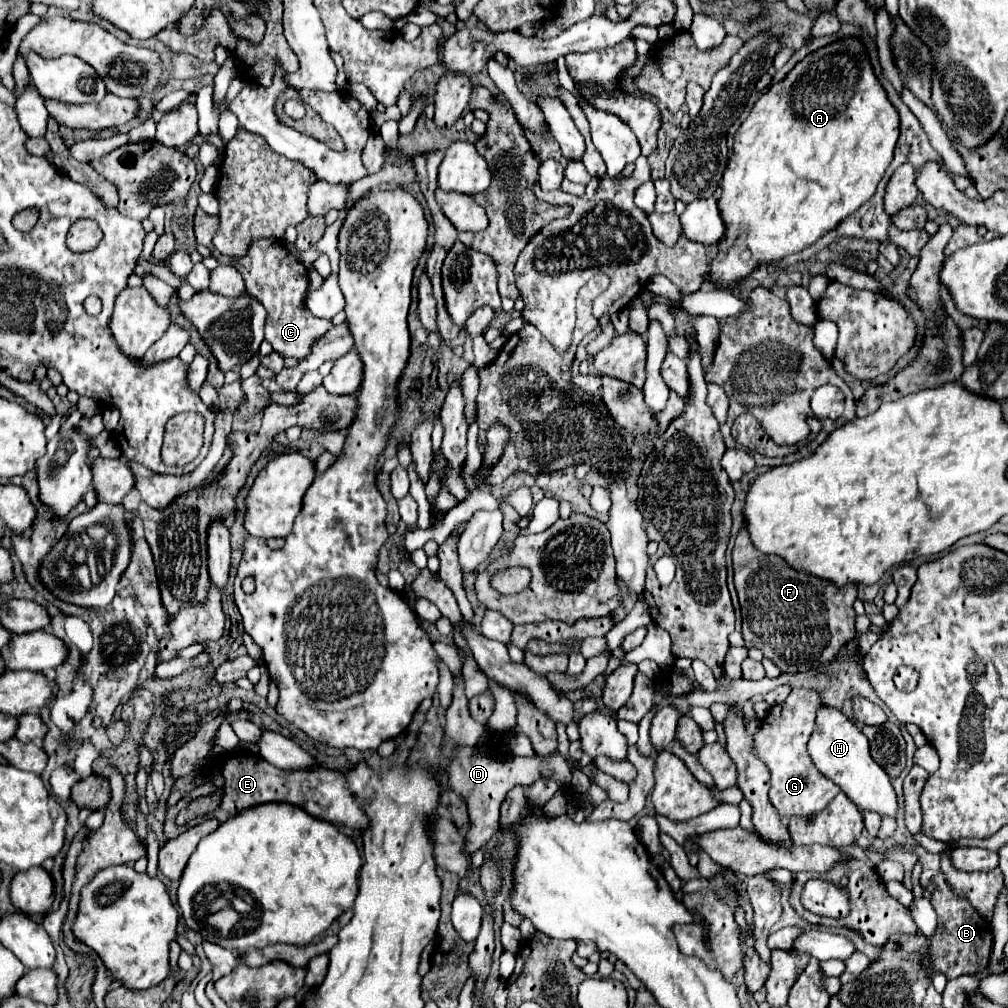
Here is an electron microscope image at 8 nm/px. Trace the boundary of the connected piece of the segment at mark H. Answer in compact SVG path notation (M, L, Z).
M824 706L820 710L816 718L814 734L808 742L808 752L816 768L832 782L836 782L860 810L876 812L882 818L896 818L898 798L888 774L872 760L868 740L862 734L862 730L852 720L848 720L842 712L830 706Z

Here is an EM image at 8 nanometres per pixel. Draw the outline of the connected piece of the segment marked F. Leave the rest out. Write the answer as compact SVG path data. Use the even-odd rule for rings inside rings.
M746 526L740 528L732 550L732 572L742 606L744 642L752 642L752 646L762 650L766 658L774 660L782 672L808 672L822 668L856 636L856 612L852 608L858 596L856 584L838 588L830 580L812 574L808 576L808 572L792 568L780 556L760 552L752 544Z

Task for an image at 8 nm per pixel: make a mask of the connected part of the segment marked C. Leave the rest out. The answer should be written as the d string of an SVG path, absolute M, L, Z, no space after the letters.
M202 208L196 210L194 218L194 232L198 244L204 244L212 250L212 254L222 264L232 264L240 270L246 282L246 290L250 296L260 300L264 308L268 310L266 320L266 340L272 344L276 352L282 356L294 356L294 358L306 358L312 352L312 346L316 340L320 340L334 324L332 320L320 320L310 314L306 308L306 290L308 290L308 270L306 266L290 252L286 246L276 238L260 238L260 242L254 242L250 246L250 256L232 258L226 254L216 252L212 246L212 238L218 232L218 216L206 214Z

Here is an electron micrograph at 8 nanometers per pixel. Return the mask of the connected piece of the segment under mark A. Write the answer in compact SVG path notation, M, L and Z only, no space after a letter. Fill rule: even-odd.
M856 36L838 38L838 40L826 44L824 48L812 52L810 56L806 56L802 62L798 62L786 74L784 80L772 84L770 90L760 96L760 100L750 110L750 116L742 122L740 130L734 136L734 154L728 162L726 172L724 172L722 196L718 200L720 214L726 222L726 234L724 234L724 240L720 240L716 258L710 264L710 272L714 274L714 278L722 278L728 284L734 280L740 280L740 278L748 276L752 272L752 268L760 262L776 262L788 254L804 250L806 246L814 244L820 236L824 236L828 230L832 230L836 224L840 224L840 220L844 216L850 216L852 212L856 212L856 208L860 208L860 204L868 202L872 198L872 194L876 192L878 182L882 180L888 164L892 162L898 136L900 136L900 116L898 116L896 108L892 106L892 102L888 100L888 94L886 94L884 86L880 84L880 80L878 80L878 76L870 64L868 50L860 38L856 38Z

